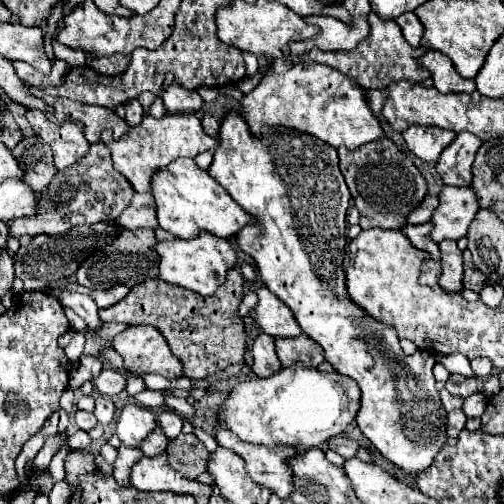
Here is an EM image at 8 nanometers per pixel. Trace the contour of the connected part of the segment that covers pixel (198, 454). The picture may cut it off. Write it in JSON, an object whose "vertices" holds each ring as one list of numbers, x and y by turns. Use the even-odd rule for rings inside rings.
{"vertices":[[178,434,178,438,168,444,166,454,168,464,190,480,206,472,206,460,210,458,210,452,202,444,202,440,194,434]]}

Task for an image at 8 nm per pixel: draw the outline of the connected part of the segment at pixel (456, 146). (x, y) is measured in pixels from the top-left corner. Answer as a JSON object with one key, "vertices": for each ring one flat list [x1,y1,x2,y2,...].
{"vertices":[[460,132,456,134,454,142,446,148,446,152,442,152,436,170,442,176,444,184,450,186,470,186,472,182,472,162,474,156,480,148,482,140,478,140,478,136,470,134,470,132]]}

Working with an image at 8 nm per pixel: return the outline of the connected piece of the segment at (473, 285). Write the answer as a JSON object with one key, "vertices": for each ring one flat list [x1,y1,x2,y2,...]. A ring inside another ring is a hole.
{"vertices":[[464,250,464,280,462,280,462,286,478,292,484,286,484,280,486,280,486,276,474,266,470,250]]}

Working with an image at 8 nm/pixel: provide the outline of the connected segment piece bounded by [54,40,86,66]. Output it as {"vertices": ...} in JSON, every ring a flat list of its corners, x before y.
{"vertices":[[54,40,54,54,56,54,56,58,66,60,70,66,82,66,82,64,86,64,86,54,82,50,66,48,66,46,58,44,56,40]]}

